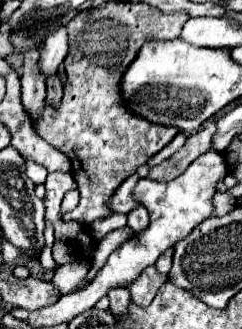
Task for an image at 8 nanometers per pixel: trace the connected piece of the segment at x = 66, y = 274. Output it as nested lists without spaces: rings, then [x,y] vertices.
[[[75,259],[73,263],[65,263],[61,267],[55,269],[53,273],[53,287],[61,293],[61,295],[67,295],[67,293],[73,293],[77,291],[77,287],[81,285],[83,277],[89,273],[89,267],[83,259]]]

